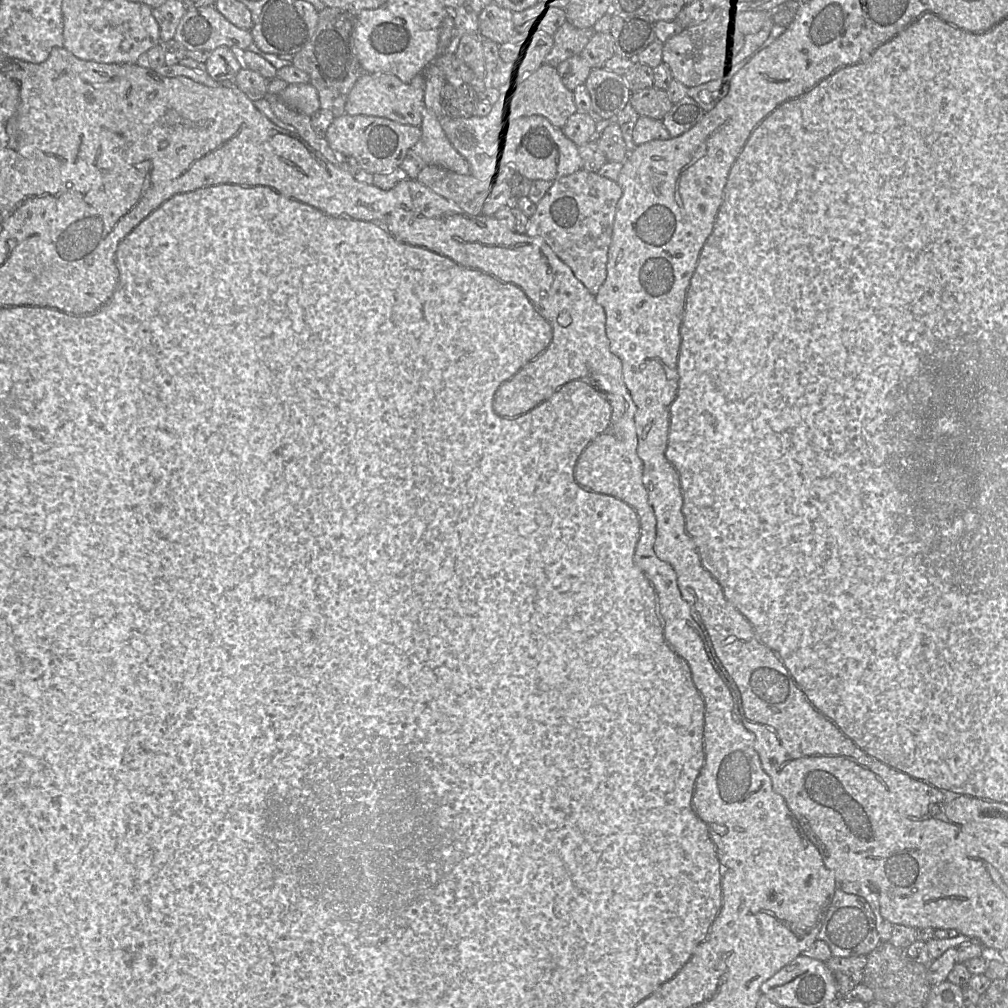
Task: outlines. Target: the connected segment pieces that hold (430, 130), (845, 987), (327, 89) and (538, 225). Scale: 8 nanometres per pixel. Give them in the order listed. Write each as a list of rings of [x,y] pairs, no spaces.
[[[422,105],[421,136],[412,146],[425,163],[444,166],[461,174],[470,172],[470,166],[465,158],[453,147],[446,136],[439,117]]]
[[[831,956],[825,963],[838,984],[838,994],[843,996],[863,982],[866,956]]]
[[[325,7],[318,13],[313,35],[291,60],[292,65],[308,75],[309,83],[316,88],[320,109],[331,112],[335,118],[346,113],[348,96],[363,72],[354,47],[353,24],[353,16]]]
[[[585,170],[559,179],[551,186],[551,193],[537,206],[531,216],[531,227],[527,236],[542,239],[573,272],[575,277],[595,297],[607,277],[608,251],[612,241],[613,226],[622,190],[618,183],[610,183],[591,176]]]

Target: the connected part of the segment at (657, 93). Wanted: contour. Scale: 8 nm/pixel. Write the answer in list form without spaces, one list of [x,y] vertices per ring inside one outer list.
[[[656,87],[633,92],[630,104],[640,117],[645,116],[660,121],[673,106],[666,91]]]

